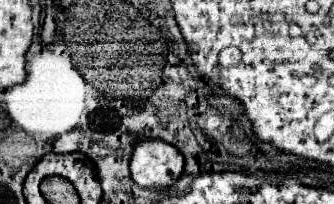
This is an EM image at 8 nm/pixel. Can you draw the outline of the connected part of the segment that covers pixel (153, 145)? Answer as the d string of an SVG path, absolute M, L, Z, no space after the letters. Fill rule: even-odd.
M141 140L133 146L131 178L139 186L169 186L183 172L183 156L163 140Z

